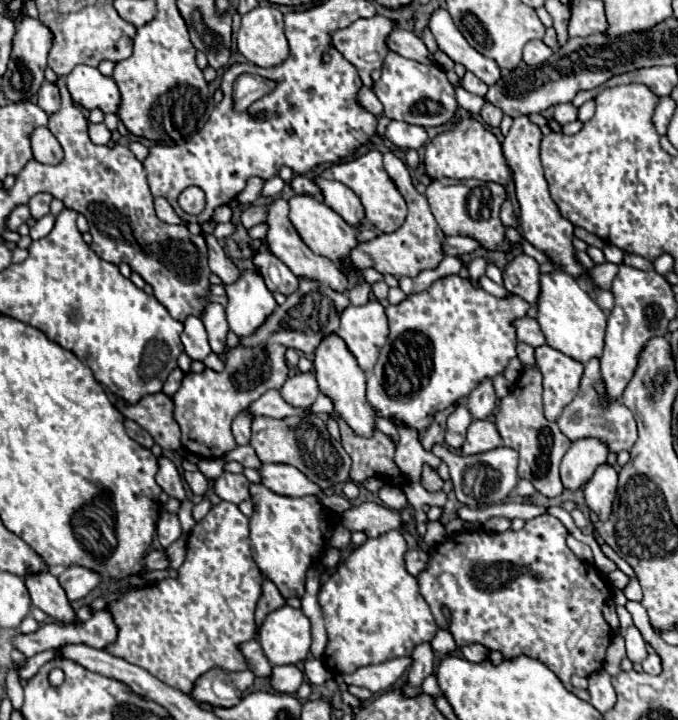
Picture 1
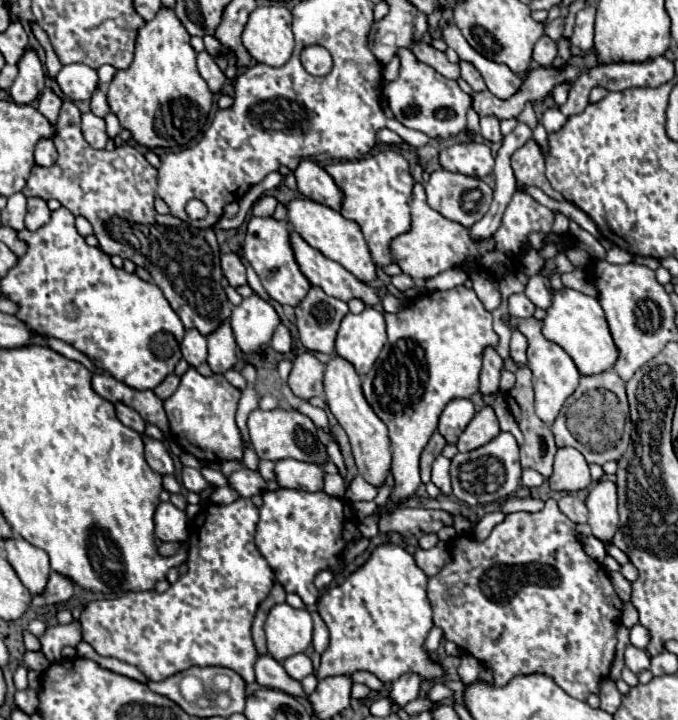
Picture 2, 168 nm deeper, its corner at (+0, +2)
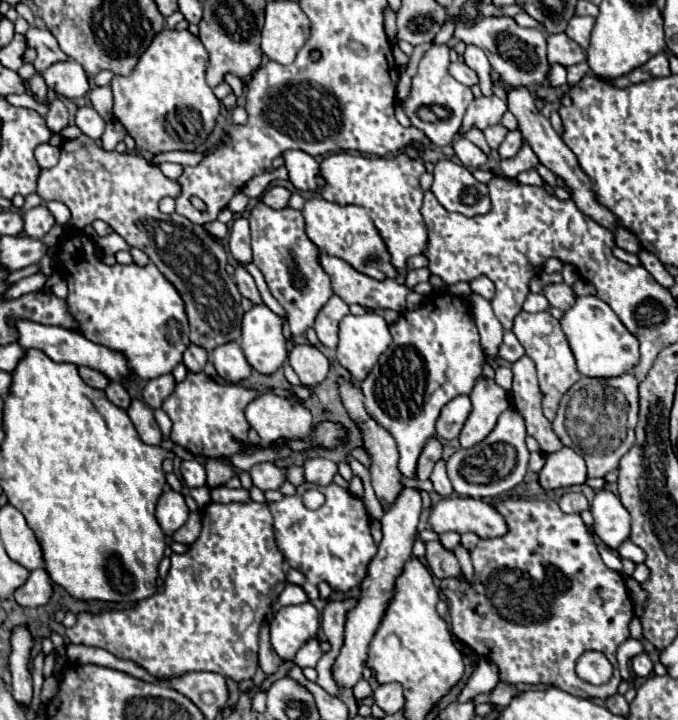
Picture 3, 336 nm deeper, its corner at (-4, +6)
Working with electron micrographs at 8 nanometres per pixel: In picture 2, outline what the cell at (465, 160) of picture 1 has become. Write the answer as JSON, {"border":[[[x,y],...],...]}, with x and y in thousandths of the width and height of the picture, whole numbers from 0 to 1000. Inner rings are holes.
{"border":[[[704,196],[677,199],[653,207],[647,213],[647,226],[662,238],[692,246],[715,246],[727,240],[727,215],[718,201]]]}

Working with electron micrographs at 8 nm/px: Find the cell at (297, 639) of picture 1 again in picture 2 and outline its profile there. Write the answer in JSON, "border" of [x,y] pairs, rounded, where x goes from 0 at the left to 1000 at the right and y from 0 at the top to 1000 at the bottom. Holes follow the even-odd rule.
{"border":[[[423,838],[406,840],[391,863],[394,901],[409,918],[450,904],[459,896],[462,863],[453,846],[432,846]]]}

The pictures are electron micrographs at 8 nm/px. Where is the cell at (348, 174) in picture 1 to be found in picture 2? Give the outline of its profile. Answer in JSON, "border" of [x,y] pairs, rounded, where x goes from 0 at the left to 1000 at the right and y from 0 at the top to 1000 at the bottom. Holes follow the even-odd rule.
{"border":[[[568,210],[529,224],[491,224],[479,229],[479,238],[491,246],[494,257],[506,268],[500,296],[529,310],[553,365],[559,371],[577,368],[580,365],[577,335],[606,321],[603,282],[606,282],[612,251],[606,246],[603,226],[597,224],[597,218],[583,210]]]}

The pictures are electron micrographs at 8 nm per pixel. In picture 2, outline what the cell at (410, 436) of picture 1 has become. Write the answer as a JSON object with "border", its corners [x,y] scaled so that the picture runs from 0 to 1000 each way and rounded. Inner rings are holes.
{"border":[[[715,563],[709,571],[701,574],[701,579],[692,585],[686,599],[680,601],[673,619],[677,628],[698,626],[715,615],[721,615],[736,601],[736,588],[730,579],[730,571],[724,563]]]}

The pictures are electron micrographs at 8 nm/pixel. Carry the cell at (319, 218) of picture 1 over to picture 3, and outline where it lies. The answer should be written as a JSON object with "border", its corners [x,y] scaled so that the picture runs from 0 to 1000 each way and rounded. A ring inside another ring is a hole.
{"border":[[[459,274],[450,279],[447,288],[447,301],[450,301],[450,321],[453,329],[482,354],[494,354],[506,363],[512,363],[521,374],[527,374],[535,382],[544,382],[550,388],[580,388],[586,382],[583,371],[577,368],[574,360],[574,349],[565,338],[565,332],[559,329],[550,307],[544,304],[541,293],[535,288],[527,285],[512,285],[503,288],[497,282],[479,279],[473,274]]]}

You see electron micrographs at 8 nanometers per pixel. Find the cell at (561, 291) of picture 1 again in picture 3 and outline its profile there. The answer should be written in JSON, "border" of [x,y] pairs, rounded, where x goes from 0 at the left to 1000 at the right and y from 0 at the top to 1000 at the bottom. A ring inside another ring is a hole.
{"border":[[[881,410],[848,413],[848,424],[827,440],[827,457],[842,479],[851,513],[863,524],[907,524],[925,518],[942,501],[942,476],[922,457],[904,429]]]}

